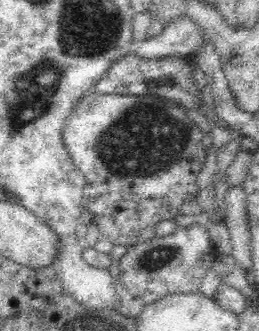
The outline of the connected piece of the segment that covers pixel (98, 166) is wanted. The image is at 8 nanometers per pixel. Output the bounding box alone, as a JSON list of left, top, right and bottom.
[60,91,206,248]

